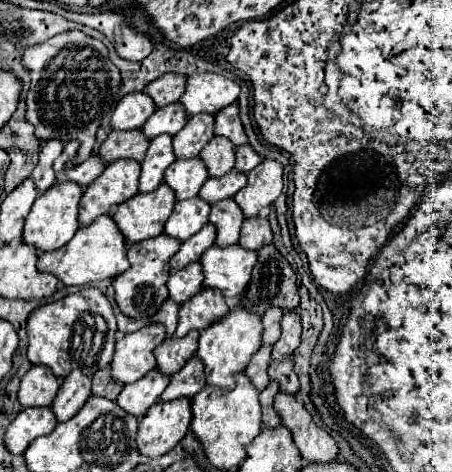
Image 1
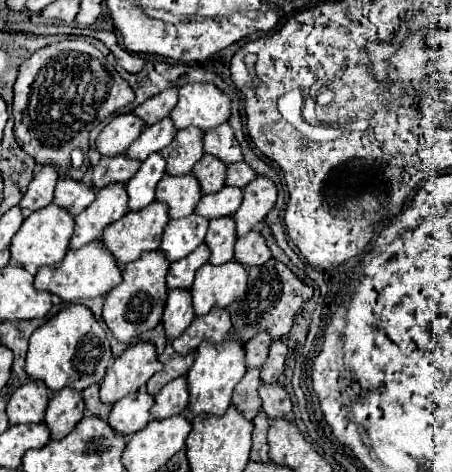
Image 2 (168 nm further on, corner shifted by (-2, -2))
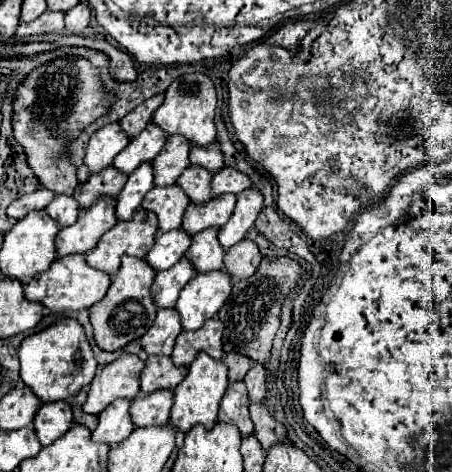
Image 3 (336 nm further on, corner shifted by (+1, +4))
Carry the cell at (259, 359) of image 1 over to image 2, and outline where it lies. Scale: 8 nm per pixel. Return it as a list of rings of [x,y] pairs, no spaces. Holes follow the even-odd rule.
[[[252,368],[244,374],[244,378],[234,388],[232,406],[238,412],[242,412],[242,416],[246,420],[254,420],[256,414],[260,412],[260,396],[258,396],[260,384],[262,384],[260,382],[260,372],[258,372],[258,368]]]

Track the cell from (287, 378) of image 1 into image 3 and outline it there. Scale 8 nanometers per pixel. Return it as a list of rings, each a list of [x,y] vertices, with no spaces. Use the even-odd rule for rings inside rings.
[[[253,402],[249,406],[249,410],[251,410],[251,420],[255,424],[257,440],[263,444],[263,450],[267,450],[275,442],[287,440],[285,426],[277,418],[271,416],[271,412],[265,406],[265,402]]]

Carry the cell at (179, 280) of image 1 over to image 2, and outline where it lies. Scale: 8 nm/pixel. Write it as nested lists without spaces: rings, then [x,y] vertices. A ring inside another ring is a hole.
[[[170,290],[166,308],[162,314],[162,326],[166,332],[166,340],[172,342],[176,340],[194,320],[194,310],[192,310],[192,298],[188,290]]]

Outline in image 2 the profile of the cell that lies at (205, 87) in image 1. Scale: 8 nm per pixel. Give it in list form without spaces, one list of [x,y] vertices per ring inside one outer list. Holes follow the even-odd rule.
[[[188,84],[178,92],[178,104],[170,112],[176,130],[196,126],[202,132],[214,130],[230,116],[230,98],[214,84]]]

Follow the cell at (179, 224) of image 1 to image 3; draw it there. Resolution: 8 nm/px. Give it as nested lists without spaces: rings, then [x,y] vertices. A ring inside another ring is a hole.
[[[183,228],[161,232],[155,238],[155,246],[147,254],[147,262],[159,272],[171,268],[189,250],[191,236]]]

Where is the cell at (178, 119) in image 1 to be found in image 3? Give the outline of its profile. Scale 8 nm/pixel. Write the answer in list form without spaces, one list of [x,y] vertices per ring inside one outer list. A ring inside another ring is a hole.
[[[149,122],[147,128],[139,136],[131,138],[131,142],[115,156],[113,166],[117,166],[125,174],[131,174],[141,162],[153,160],[161,152],[165,140],[167,134],[163,132],[163,128],[157,128],[155,122]]]

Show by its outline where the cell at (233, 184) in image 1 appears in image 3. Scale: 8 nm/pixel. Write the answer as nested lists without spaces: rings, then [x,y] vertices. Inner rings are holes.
[[[225,194],[225,196],[215,196],[205,204],[189,204],[183,216],[185,232],[197,234],[209,226],[223,226],[231,218],[235,202],[237,202],[235,194]]]

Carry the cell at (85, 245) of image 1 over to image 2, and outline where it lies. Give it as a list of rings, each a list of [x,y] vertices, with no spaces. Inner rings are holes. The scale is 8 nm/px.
[[[100,240],[86,244],[80,250],[70,250],[62,262],[56,266],[44,266],[34,276],[34,288],[36,290],[48,290],[50,294],[56,294],[62,302],[78,302],[84,298],[96,298],[106,296],[118,282],[122,280],[120,268],[114,260],[114,256],[102,246]]]

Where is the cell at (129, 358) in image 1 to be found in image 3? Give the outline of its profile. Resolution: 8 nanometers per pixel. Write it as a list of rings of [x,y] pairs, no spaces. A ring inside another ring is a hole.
[[[121,354],[117,360],[103,366],[91,382],[83,410],[89,414],[101,414],[115,398],[135,398],[143,368],[145,362],[137,354]]]

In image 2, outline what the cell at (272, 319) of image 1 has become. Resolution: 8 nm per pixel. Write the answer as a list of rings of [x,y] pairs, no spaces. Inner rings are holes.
[[[266,332],[256,334],[246,344],[246,366],[248,368],[260,368],[264,364],[264,360],[268,358],[268,346],[270,346],[270,336]]]

